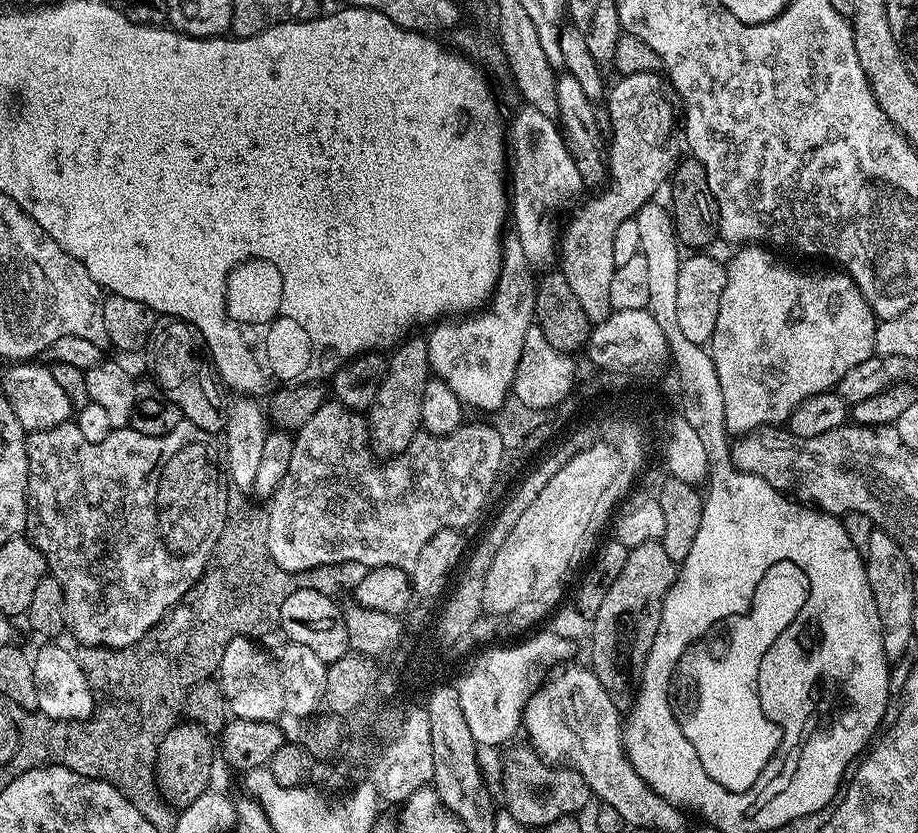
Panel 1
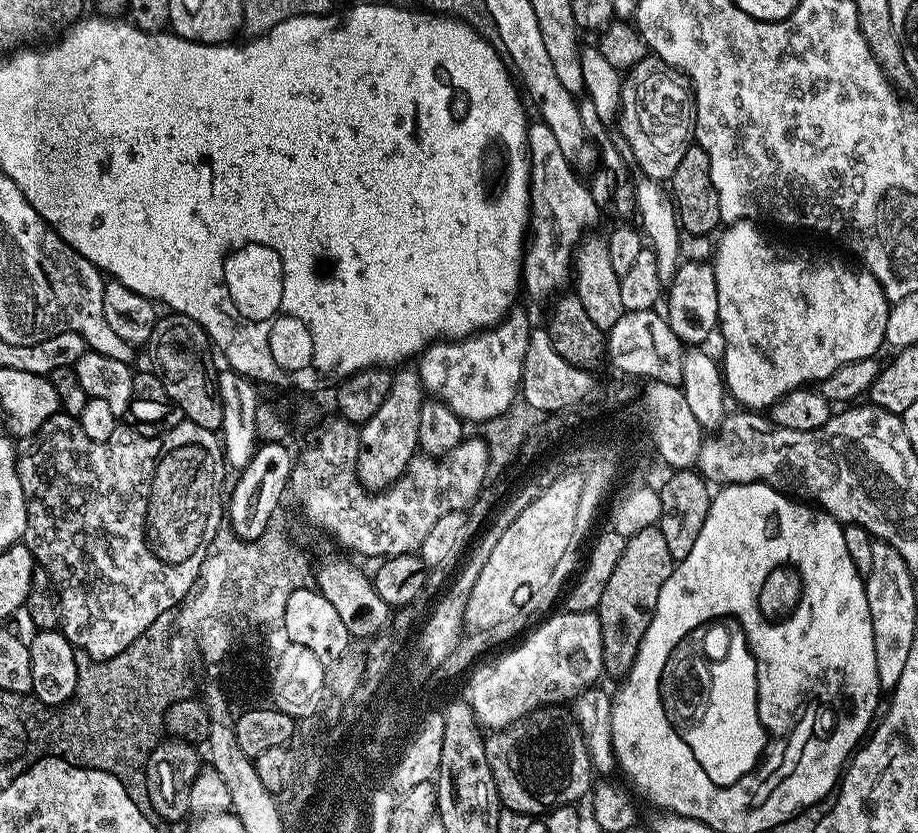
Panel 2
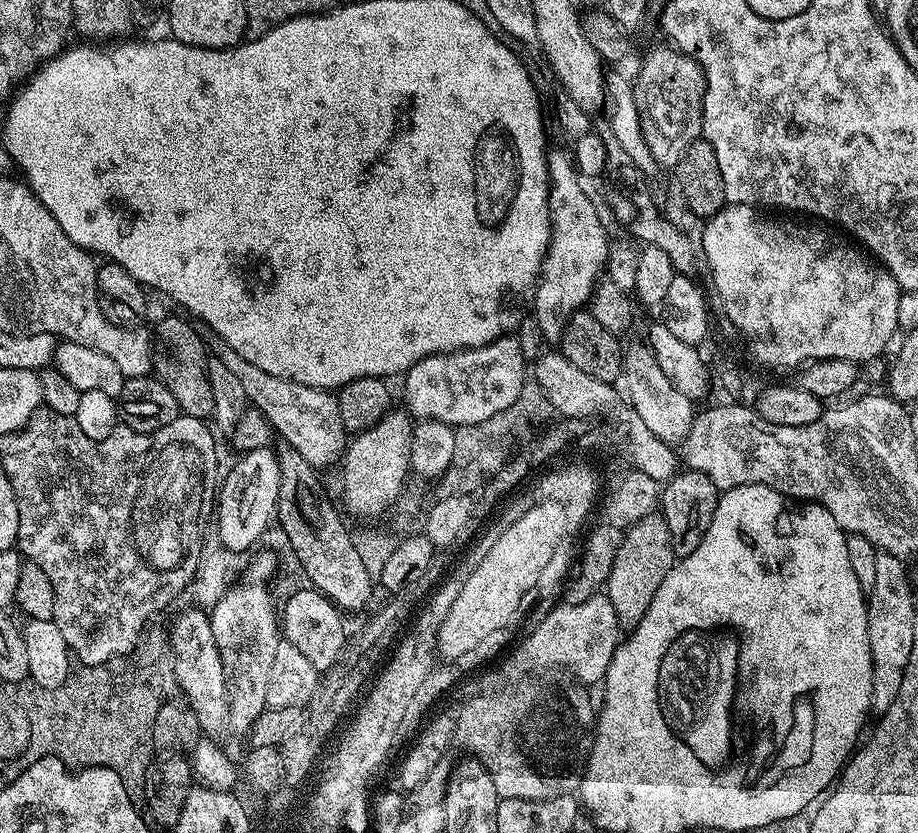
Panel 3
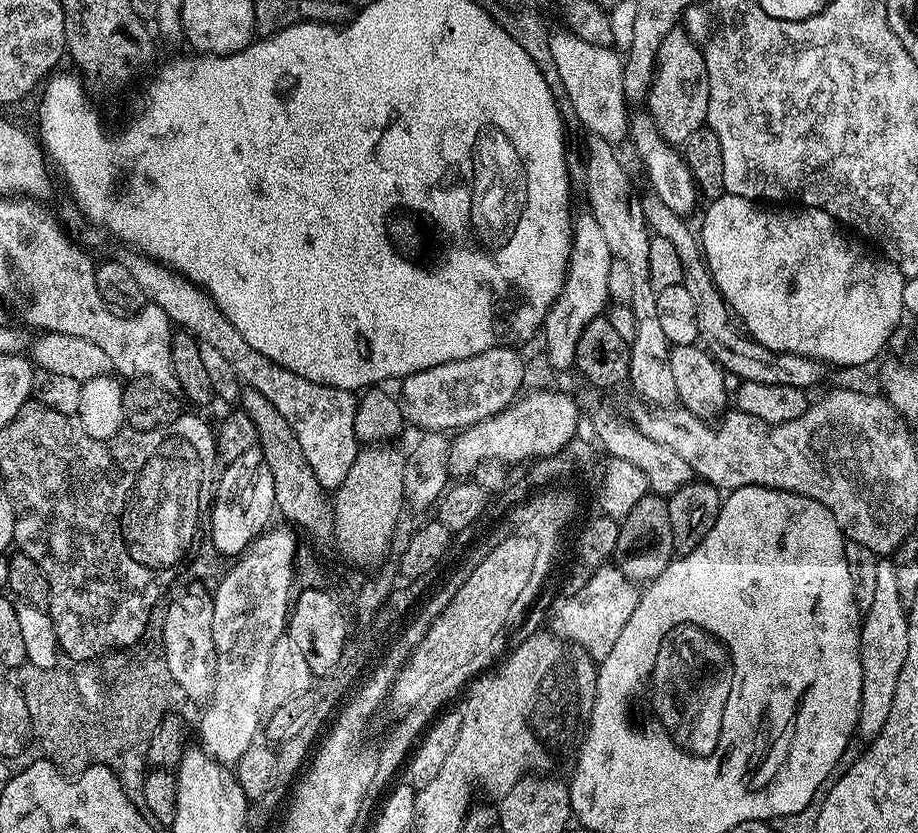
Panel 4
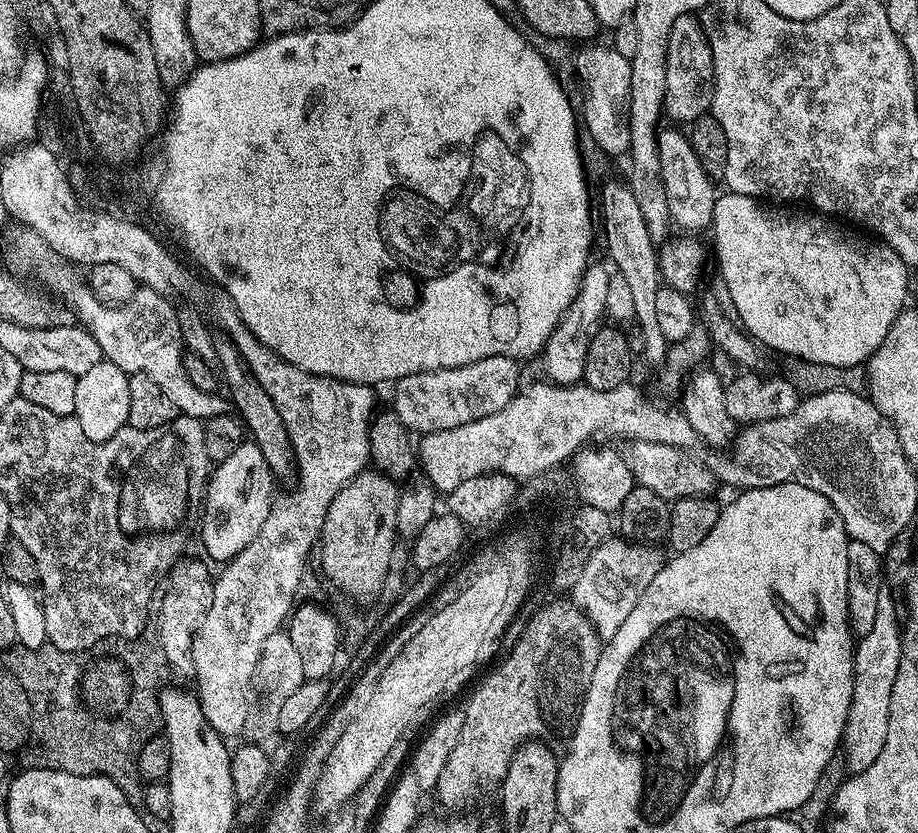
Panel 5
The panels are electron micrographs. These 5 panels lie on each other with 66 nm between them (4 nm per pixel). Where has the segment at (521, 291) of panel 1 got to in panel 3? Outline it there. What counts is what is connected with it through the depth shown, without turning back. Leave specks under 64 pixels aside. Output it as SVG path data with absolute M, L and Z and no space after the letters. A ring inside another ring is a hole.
M509 334L477 348L463 348L461 352L443 352L437 356L422 358L415 366L403 373L404 400L407 411L417 421L437 420L455 427L470 426L472 423L485 422L499 411L513 406L524 388L524 348Z

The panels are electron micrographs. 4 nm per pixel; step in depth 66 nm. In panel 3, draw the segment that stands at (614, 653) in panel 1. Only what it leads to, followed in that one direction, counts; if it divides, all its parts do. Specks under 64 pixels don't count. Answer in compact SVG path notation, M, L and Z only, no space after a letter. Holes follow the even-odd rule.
M644 516L627 528L606 585L606 595L614 606L621 629L632 630L639 626L650 610L650 602L656 600L658 586L662 586L664 579L672 575L677 560L670 542L670 530L663 516Z

